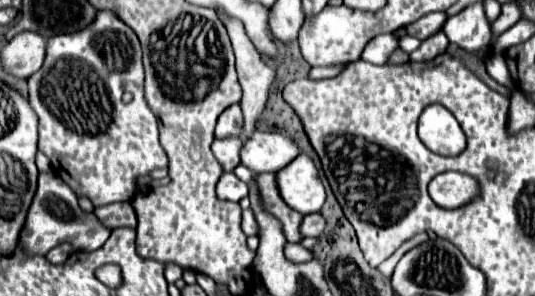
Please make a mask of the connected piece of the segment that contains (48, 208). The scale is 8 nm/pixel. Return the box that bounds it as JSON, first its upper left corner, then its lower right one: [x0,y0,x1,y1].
[20,172,110,254]

